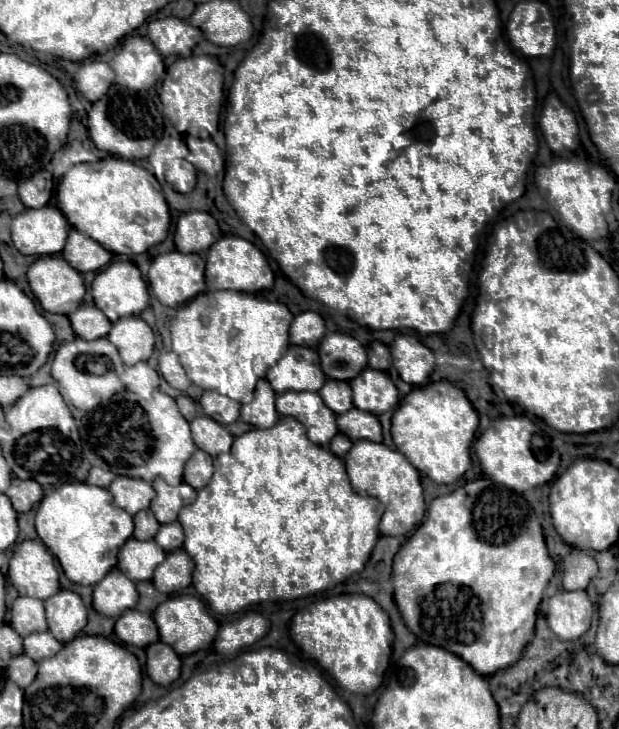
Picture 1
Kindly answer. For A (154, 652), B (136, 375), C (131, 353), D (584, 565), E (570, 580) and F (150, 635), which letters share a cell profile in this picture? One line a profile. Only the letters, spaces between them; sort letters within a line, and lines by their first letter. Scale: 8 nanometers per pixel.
A
B
C
D E
F

